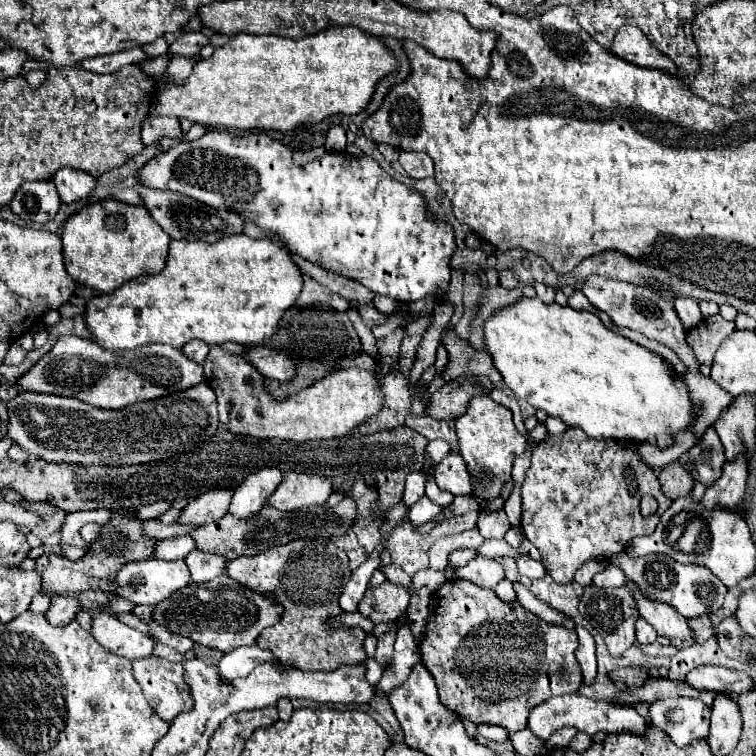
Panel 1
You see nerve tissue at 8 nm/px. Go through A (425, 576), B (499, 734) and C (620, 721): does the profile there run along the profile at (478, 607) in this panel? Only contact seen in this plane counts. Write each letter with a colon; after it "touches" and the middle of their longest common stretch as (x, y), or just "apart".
A: touches (439, 587)
B: touches (496, 725)
C: touches (545, 701)

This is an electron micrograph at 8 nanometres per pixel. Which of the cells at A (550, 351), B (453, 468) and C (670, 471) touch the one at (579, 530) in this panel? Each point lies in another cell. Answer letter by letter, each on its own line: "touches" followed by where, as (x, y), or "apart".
A: touches (606, 438)
B: apart
C: touches (661, 489)

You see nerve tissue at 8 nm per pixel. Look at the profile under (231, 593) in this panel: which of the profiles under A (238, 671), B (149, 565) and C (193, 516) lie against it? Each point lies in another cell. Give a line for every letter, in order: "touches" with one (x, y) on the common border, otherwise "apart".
A: touches (239, 647)
B: touches (172, 593)
C: apart

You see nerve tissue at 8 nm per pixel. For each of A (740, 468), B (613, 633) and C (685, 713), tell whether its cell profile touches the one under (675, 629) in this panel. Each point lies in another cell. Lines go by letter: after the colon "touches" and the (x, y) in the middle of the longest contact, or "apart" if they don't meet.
A: apart
B: touches (634, 600)
C: apart

